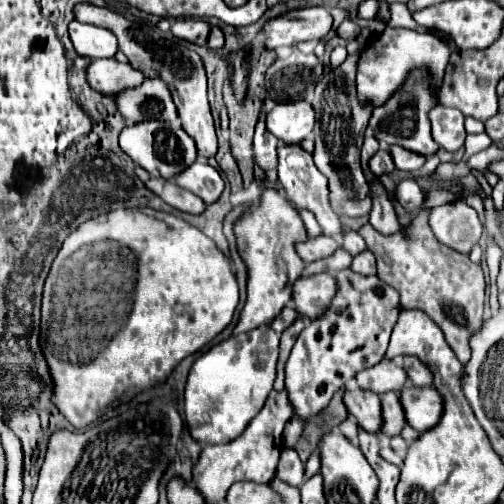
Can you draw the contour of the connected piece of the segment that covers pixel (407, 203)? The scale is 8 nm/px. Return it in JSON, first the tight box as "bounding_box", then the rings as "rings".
{"bounding_box":[396,180,424,212],"rings":[[[402,180],[396,190],[396,200],[410,212],[410,210],[420,210],[424,202],[424,194],[420,186],[414,180]]]}

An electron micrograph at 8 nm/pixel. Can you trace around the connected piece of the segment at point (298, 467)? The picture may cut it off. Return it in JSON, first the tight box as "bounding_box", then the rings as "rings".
{"bounding_box":[276,448,304,486],"rings":[[[284,448],[278,464],[276,476],[290,486],[300,486],[304,482],[304,464],[292,448]]]}

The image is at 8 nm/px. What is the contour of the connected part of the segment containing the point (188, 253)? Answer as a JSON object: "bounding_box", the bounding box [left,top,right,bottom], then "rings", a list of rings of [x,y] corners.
{"bounding_box":[40,210,240,430],"rings":[[[112,210],[106,214],[98,214],[84,224],[80,224],[60,246],[58,256],[54,258],[54,264],[46,276],[44,292],[42,292],[42,318],[40,318],[40,348],[46,356],[46,362],[50,366],[50,378],[54,380],[54,396],[52,404],[58,408],[60,414],[66,416],[66,420],[76,428],[84,430],[86,426],[94,424],[116,400],[130,402],[140,392],[160,386],[168,380],[172,370],[190,354],[198,352],[202,346],[206,346],[212,338],[216,338],[234,318],[236,306],[238,306],[240,294],[236,278],[230,270],[228,260],[218,250],[214,240],[210,240],[206,234],[202,234],[198,228],[190,226],[178,216],[152,210],[152,214],[146,214],[142,210]]]}

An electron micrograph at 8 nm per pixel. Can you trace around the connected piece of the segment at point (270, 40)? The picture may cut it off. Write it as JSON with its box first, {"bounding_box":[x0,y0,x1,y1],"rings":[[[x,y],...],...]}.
{"bounding_box":[264,8,332,48],"rings":[[[302,8],[282,14],[264,26],[264,42],[268,48],[292,46],[302,40],[320,40],[332,30],[332,16],[326,8]]]}

